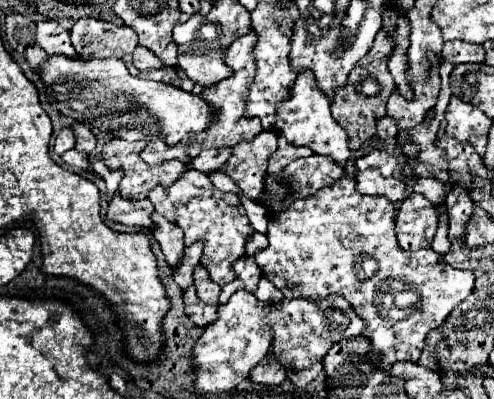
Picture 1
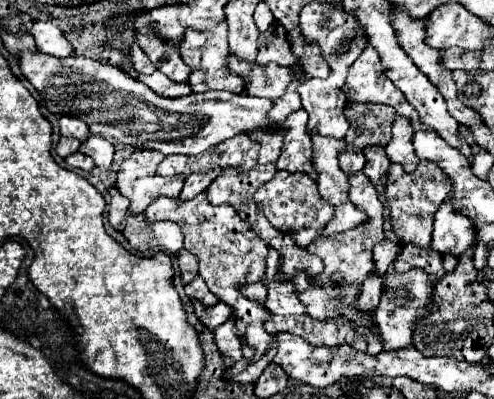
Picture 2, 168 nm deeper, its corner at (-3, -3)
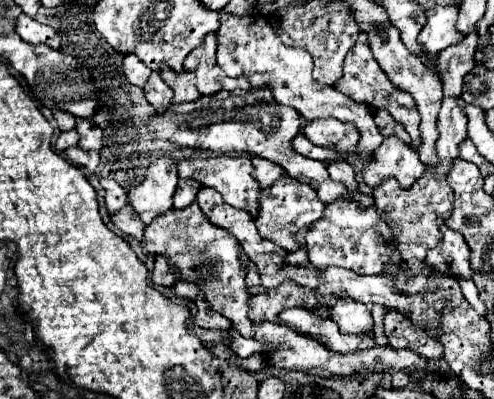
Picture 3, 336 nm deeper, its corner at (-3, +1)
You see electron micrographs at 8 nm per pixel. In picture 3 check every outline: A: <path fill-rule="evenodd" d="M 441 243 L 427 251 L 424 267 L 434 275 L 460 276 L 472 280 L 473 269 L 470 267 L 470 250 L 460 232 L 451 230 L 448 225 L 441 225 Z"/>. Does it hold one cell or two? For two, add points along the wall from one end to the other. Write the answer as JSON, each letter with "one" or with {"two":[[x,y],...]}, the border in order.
{"A":"one"}

